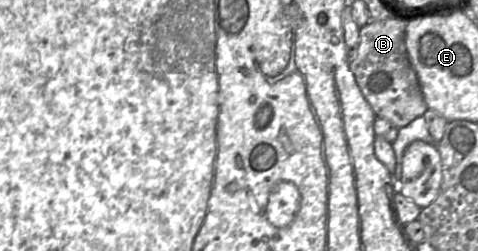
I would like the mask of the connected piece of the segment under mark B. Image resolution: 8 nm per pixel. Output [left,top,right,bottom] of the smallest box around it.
[349,17,428,128]

